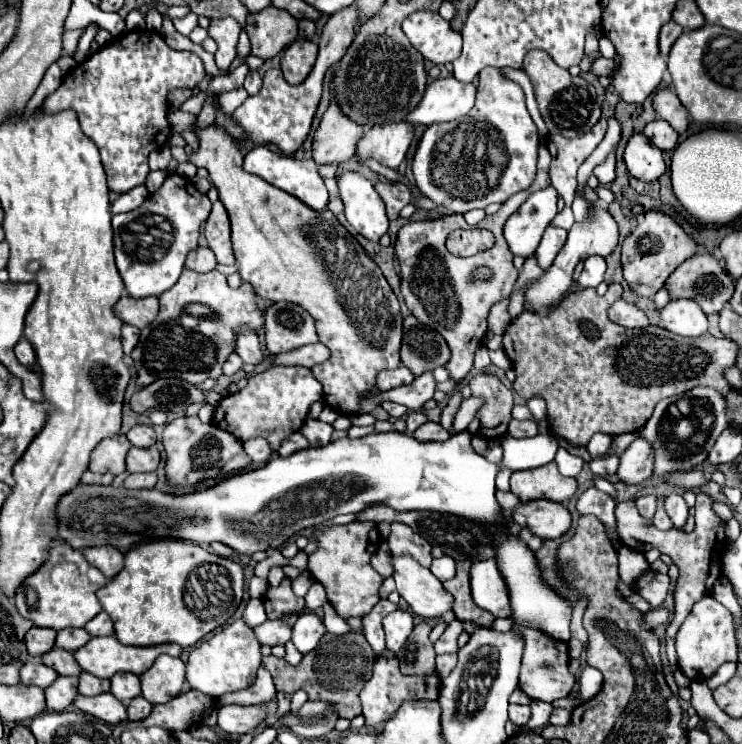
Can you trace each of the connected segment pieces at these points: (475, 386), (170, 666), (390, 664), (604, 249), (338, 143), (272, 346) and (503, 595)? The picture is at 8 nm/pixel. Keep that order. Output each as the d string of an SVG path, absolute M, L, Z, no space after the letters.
M475 375L469 381L473 397L485 399L479 409L479 415L467 427L469 433L481 435L485 439L497 439L507 433L507 425L511 421L513 395L511 391L493 375Z
M161 655L141 675L141 691L151 705L159 705L177 697L183 689L183 681L185 681L185 663L179 657Z
M385 649L375 661L371 679L365 683L363 691L359 693L359 699L361 699L361 705L363 705L365 725L367 727L379 727L395 715L395 711L401 707L403 701L413 701L413 699L423 699L423 697L427 697L427 679L417 677L417 675L413 675L413 677L403 675L397 667L395 653Z
M595 205L595 221L583 223L583 225L575 223L569 229L567 243L563 245L563 249L555 257L553 265L547 271L543 271L541 277L535 279L529 285L529 289L525 291L525 301L529 305L529 311L535 311L537 315L547 317L561 303L561 299L567 295L567 291L571 289L569 285L573 285L573 271L575 271L577 263L583 261L583 255L601 255L601 257L607 257L615 249L617 237L619 237L619 231L617 231L617 223L613 221L613 217L605 209Z
M331 103L313 135L313 159L317 165L345 163L355 153L355 143L361 139L363 127L341 113L337 103Z
M273 303L265 311L265 345L271 355L317 341L313 317L295 303Z
M495 559L475 561L469 577L471 577L473 601L481 609L493 613L495 617L509 617L509 613L511 613L509 593L507 593L501 573L497 571Z

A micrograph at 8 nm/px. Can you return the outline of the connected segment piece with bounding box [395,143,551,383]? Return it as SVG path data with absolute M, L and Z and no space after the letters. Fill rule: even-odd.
M541 143L535 183L529 189L519 191L513 197L509 197L497 213L485 217L477 225L477 227L489 229L495 235L495 245L489 251L477 253L467 259L453 257L447 251L445 237L455 229L467 229L463 215L449 215L449 217L441 217L441 219L433 219L433 221L409 221L399 229L399 235L395 241L395 253L397 253L399 267L401 267L401 293L403 293L405 305L421 323L433 327L435 331L439 331L445 337L445 341L451 349L451 359L445 367L449 369L451 379L455 379L457 383L461 379L465 379L467 373L471 371L473 353L477 351L477 347L481 345L481 341L487 335L489 309L513 291L513 283L519 273L513 265L513 255L509 253L507 243L503 239L503 233L501 233L503 225L525 203L525 199L531 193L551 185L549 167L551 167L551 155L547 151L547 145ZM479 267L487 267L491 271L491 277L483 279L483 281L473 279L473 273Z

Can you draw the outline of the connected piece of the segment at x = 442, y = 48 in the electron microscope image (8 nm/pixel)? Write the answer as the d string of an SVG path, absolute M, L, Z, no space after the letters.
M417 11L403 21L411 45L431 63L443 65L461 55L461 35L439 13Z

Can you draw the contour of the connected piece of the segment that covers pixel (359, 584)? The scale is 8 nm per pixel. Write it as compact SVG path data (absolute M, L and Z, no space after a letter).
M351 523L351 525L337 525L337 527L319 527L317 529L319 549L309 555L307 571L319 581L325 591L327 599L337 611L339 617L365 617L379 601L379 587L383 577L371 567L371 555L379 547L379 531L375 523Z

